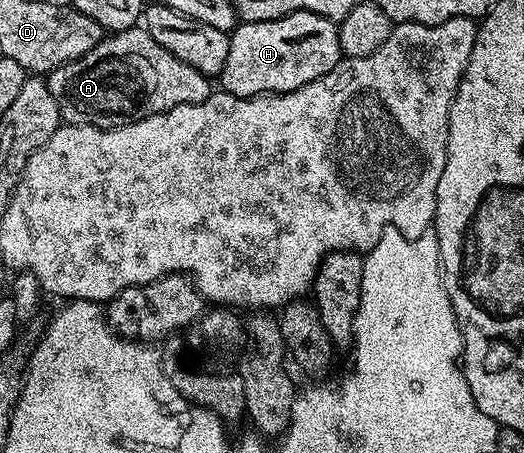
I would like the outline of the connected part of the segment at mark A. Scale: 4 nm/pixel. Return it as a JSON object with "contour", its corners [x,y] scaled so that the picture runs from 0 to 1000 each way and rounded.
{"contour":[[[269,55],[202,75],[189,99],[158,126],[92,159],[90,181],[97,214],[105,214],[113,232],[118,265],[126,274],[156,280],[233,280],[290,254],[313,254],[342,232],[395,223],[403,208],[401,168],[380,161],[380,152],[365,152],[365,143],[342,135],[342,126],[319,117],[319,108],[311,108],[311,99],[303,99],[303,91],[296,91],[296,82],[288,82],[288,73]]]}

